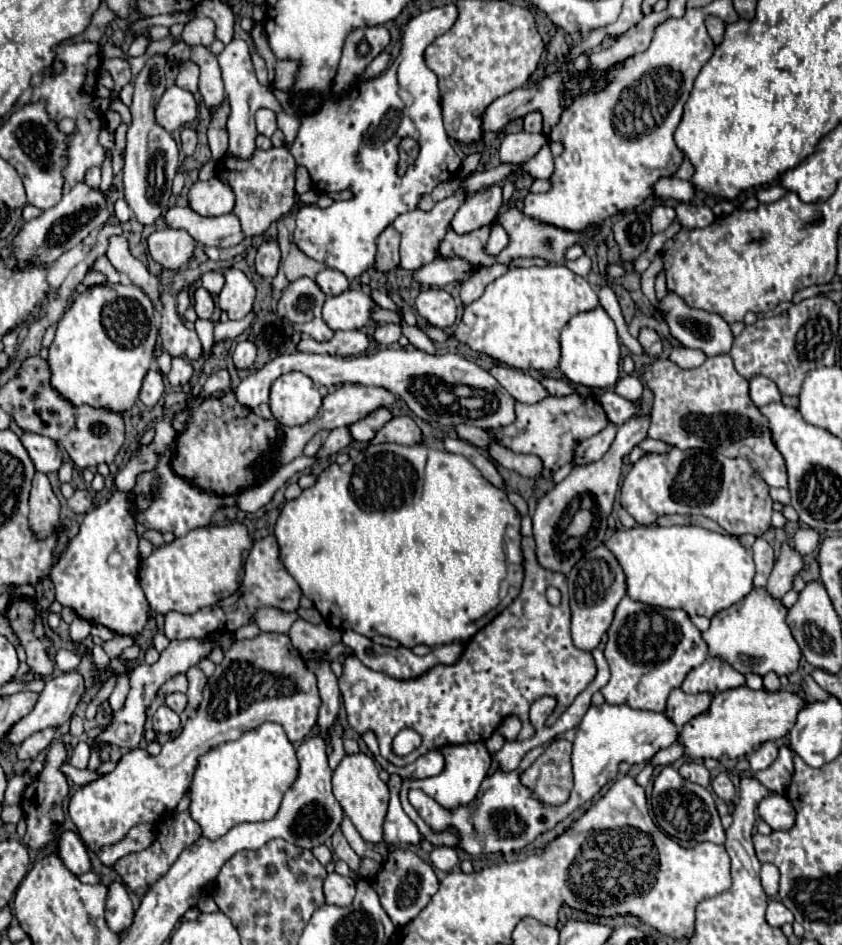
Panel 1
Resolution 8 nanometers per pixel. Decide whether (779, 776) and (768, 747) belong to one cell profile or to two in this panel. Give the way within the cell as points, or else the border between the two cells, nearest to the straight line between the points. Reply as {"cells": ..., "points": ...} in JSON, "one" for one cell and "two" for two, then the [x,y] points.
{"cells":"two","points":[[750,769],[754,771],[761,771],[769,768],[769,766],[771,766],[771,764],[777,759],[779,753],[779,745],[777,742]]}

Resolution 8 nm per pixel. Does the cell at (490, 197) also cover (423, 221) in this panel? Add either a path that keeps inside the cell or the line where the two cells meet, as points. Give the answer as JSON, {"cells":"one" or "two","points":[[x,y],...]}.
{"cells":"two","points":[[450,227],[451,220],[453,219],[455,212],[457,212],[457,210],[461,207],[461,204],[463,204],[463,202],[465,201],[466,196]]}

